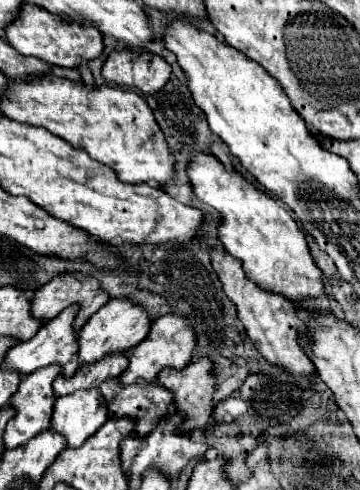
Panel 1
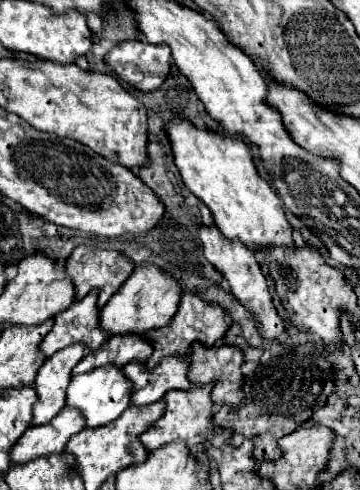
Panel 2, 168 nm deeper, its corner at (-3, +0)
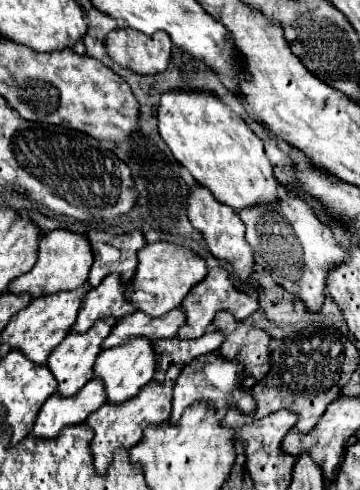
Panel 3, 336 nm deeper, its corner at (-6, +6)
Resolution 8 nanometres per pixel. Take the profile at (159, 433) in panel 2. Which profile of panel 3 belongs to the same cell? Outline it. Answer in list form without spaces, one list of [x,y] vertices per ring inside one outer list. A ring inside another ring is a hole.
[[[212,352],[206,356],[196,358],[196,362],[190,362],[182,374],[178,376],[176,384],[174,384],[174,400],[172,400],[172,416],[170,422],[176,422],[184,408],[188,408],[190,404],[194,404],[196,400],[208,400],[212,402],[218,412],[224,412],[224,408],[230,408],[232,404],[240,408],[242,414],[254,414],[256,410],[256,400],[242,388],[242,374],[240,370],[244,370],[244,366],[240,366],[240,362],[228,362],[226,358],[220,358],[220,354]]]

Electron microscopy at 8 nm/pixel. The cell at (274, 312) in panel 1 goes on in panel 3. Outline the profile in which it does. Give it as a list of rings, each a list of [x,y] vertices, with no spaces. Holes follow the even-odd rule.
[[[200,184],[190,188],[186,204],[188,204],[188,220],[190,220],[190,224],[204,234],[204,240],[206,240],[210,252],[220,260],[228,260],[234,266],[234,272],[240,278],[250,276],[252,270],[254,270],[254,258],[252,258],[252,250],[250,250],[248,242],[244,240],[244,224],[238,218],[238,214],[230,206],[224,206],[222,202],[218,202],[212,196],[212,192],[208,188],[200,186]]]

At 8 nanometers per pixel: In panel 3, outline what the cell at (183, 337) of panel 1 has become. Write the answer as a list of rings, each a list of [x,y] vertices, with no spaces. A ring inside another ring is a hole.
[[[212,268],[212,270],[208,272],[208,276],[188,292],[188,296],[186,296],[184,302],[182,302],[182,308],[186,310],[188,320],[186,320],[186,324],[180,328],[180,338],[186,338],[186,340],[188,340],[188,338],[200,338],[200,336],[208,330],[208,326],[212,324],[214,316],[216,316],[220,310],[232,312],[232,314],[236,316],[236,320],[246,320],[250,314],[254,314],[254,312],[260,308],[260,304],[258,304],[258,292],[256,292],[256,290],[252,290],[252,292],[238,290],[238,288],[234,286],[230,274],[228,274],[224,268]]]

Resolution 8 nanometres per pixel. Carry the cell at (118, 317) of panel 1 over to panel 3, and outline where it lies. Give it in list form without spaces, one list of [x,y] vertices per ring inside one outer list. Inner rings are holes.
[[[152,242],[140,248],[138,270],[136,276],[130,280],[130,286],[126,288],[126,298],[136,306],[136,310],[142,310],[150,316],[162,316],[180,306],[190,288],[202,282],[206,274],[206,260],[192,248],[172,242]]]

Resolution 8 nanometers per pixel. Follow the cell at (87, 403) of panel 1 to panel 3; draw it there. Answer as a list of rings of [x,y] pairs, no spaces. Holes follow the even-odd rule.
[[[132,338],[132,342],[124,342],[124,346],[114,346],[114,348],[102,350],[96,360],[96,366],[94,366],[94,374],[104,380],[108,402],[112,402],[112,404],[120,404],[120,402],[130,400],[132,396],[136,396],[140,392],[140,388],[152,380],[154,370],[156,370],[156,354],[152,350],[152,342],[148,342],[148,338]]]

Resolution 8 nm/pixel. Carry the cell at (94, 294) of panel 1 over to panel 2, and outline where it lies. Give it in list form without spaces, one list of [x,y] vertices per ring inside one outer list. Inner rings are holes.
[[[81,244],[73,250],[73,254],[67,258],[67,266],[65,266],[67,276],[73,280],[75,286],[75,300],[85,298],[87,292],[91,292],[93,288],[99,290],[99,300],[97,300],[97,308],[101,308],[119,288],[121,284],[129,278],[129,274],[133,272],[133,264],[127,256],[115,252],[115,250],[101,250],[95,246],[87,246]]]

